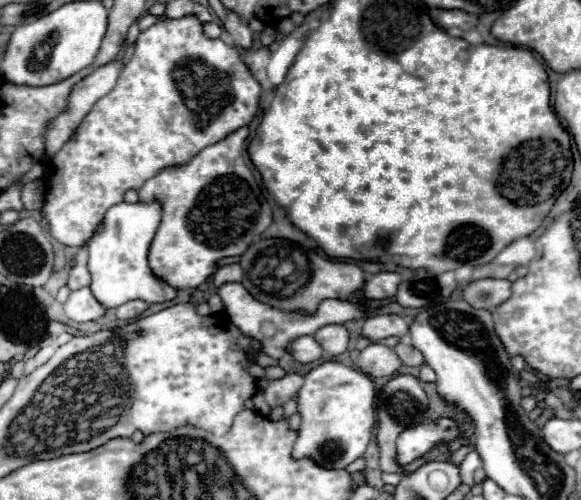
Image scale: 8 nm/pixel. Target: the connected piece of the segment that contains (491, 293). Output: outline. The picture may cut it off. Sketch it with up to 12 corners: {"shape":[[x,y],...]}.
{"shape":[[478,280],[462,298],[494,310],[510,298],[510,280]]}

